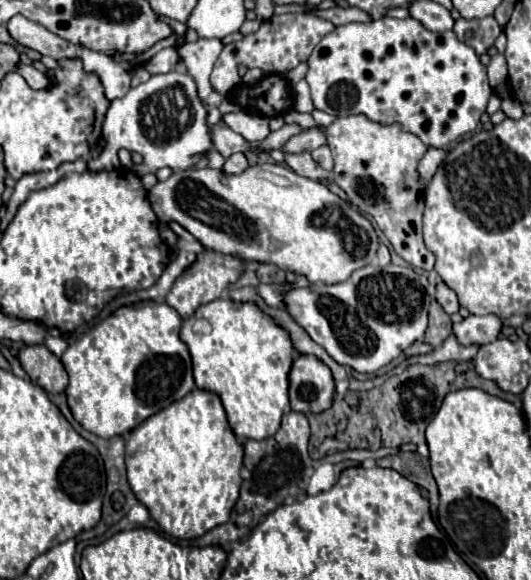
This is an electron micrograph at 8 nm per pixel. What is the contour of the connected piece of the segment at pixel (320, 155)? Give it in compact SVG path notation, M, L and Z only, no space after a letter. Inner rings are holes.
M327 145L315 149L311 155L313 155L313 159L315 159L323 169L327 169L327 171L333 169L333 157L331 157L331 151L329 151Z

